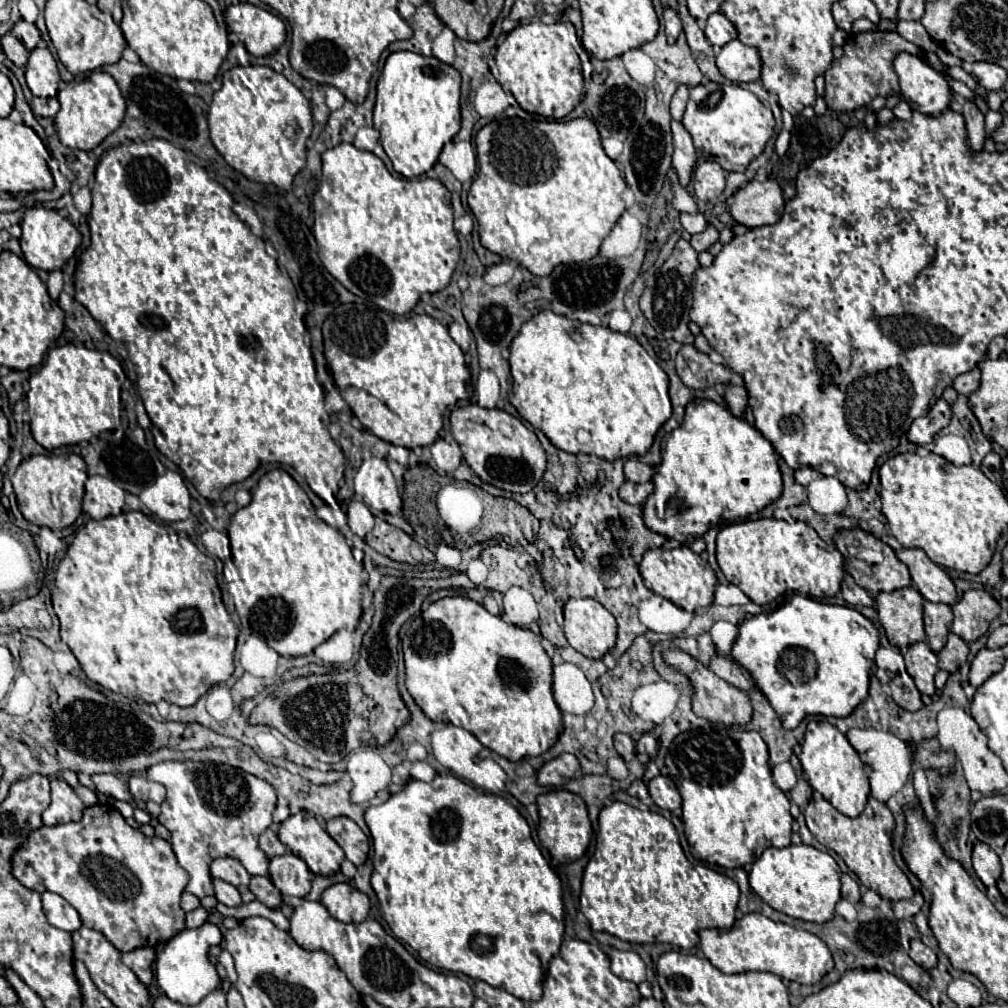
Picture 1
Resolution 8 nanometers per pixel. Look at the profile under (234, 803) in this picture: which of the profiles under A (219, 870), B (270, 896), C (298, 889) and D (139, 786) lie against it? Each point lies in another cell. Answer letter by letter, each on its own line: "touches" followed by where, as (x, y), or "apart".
A: touches (230, 858)
B: touches (261, 875)
C: touches (268, 868)
D: touches (160, 784)

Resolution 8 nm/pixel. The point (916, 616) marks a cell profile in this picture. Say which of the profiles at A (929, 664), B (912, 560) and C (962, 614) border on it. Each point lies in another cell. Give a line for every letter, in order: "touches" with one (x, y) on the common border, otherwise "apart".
A: touches (913, 644)
B: touches (918, 591)
C: apart

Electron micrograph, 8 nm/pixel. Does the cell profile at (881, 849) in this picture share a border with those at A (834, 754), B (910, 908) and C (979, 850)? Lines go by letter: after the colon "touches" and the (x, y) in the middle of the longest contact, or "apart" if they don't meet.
A: touches (838, 810)
B: touches (905, 899)
C: apart

